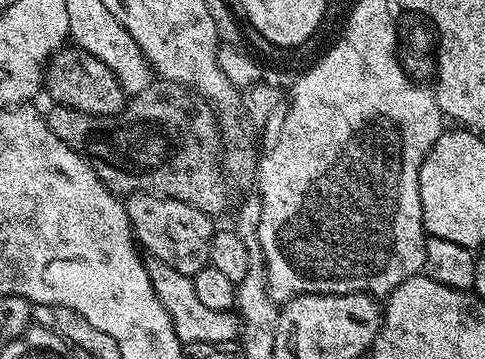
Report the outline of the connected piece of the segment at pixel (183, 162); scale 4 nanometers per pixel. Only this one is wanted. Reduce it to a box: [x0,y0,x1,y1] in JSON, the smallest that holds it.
[45,80,228,215]

